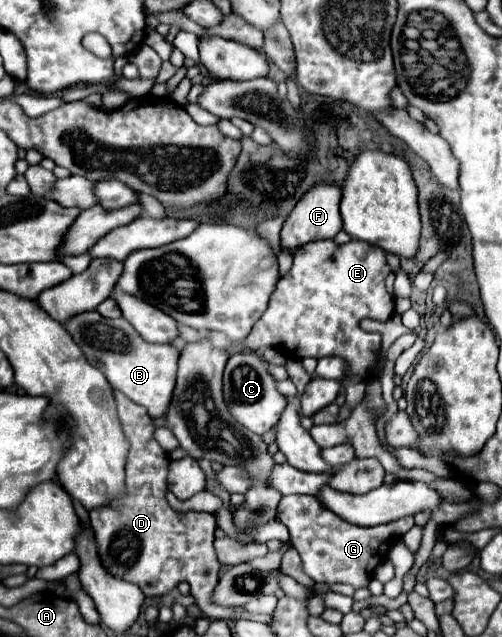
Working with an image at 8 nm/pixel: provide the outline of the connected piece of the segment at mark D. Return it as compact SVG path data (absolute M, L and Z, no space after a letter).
M113 391L113 395L117 401L121 427L131 443L131 449L125 469L127 497L115 501L109 507L101 507L89 513L101 565L113 577L139 585L147 597L161 597L173 591L181 581L187 581L191 585L195 603L207 617L235 619L237 609L217 607L211 603L211 593L219 581L221 569L221 563L217 561L213 549L217 517L213 513L177 513L169 507L165 499L169 455L153 437L155 425L147 417L147 411L143 407L139 407L119 391Z

